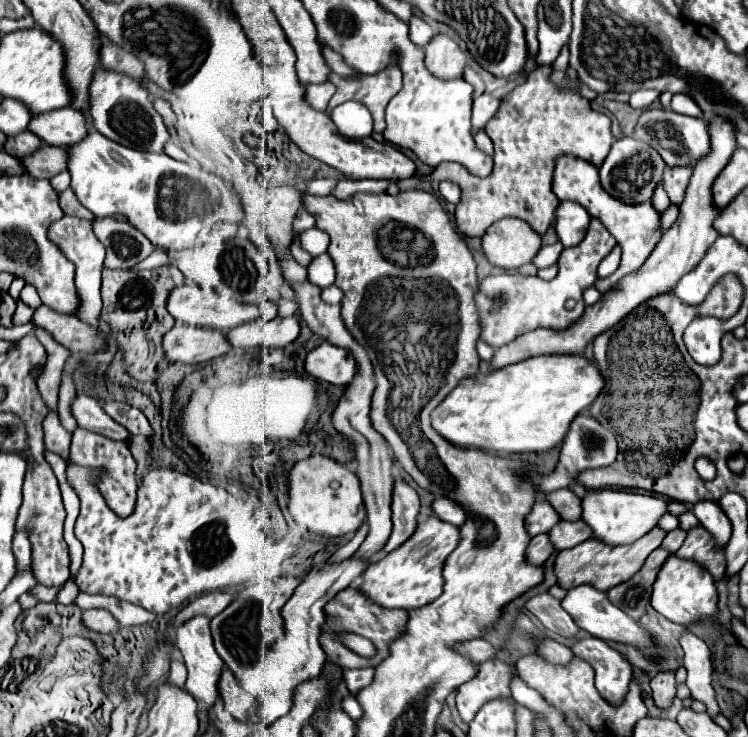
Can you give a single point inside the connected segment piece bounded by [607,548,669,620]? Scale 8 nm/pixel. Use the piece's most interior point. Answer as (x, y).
(632, 597)

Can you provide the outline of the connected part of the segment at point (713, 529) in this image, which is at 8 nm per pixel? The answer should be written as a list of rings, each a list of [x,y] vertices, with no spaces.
[[[703,500],[693,506],[693,514],[705,526],[705,530],[713,536],[715,548],[725,548],[725,544],[731,538],[731,522],[725,516],[725,512],[719,508],[719,504]]]

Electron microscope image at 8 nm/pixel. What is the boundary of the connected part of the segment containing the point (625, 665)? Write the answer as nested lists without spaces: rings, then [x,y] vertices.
[[[593,636],[579,640],[571,650],[575,657],[587,660],[593,666],[599,694],[611,704],[619,704],[619,700],[627,694],[629,680],[633,676],[631,664],[617,650]]]

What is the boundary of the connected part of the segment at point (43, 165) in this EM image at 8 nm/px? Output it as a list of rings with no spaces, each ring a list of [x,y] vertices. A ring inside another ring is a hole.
[[[41,146],[39,152],[23,158],[23,168],[33,178],[53,178],[67,168],[67,152],[57,146]]]

